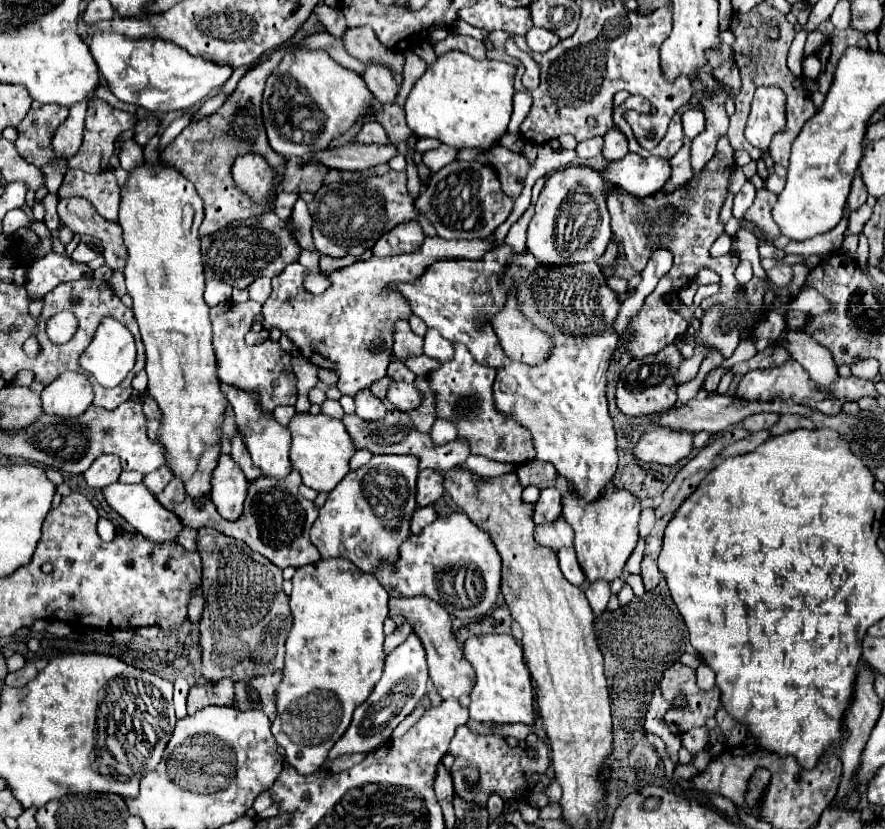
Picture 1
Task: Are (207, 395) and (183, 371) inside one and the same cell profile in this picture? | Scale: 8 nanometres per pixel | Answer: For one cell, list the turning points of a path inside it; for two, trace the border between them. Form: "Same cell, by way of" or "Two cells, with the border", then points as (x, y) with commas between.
Same cell, by way of (189, 383)

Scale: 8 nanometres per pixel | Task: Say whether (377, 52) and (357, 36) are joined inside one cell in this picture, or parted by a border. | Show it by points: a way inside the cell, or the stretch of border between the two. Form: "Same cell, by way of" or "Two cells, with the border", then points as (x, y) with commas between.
Same cell, by way of (365, 49)

